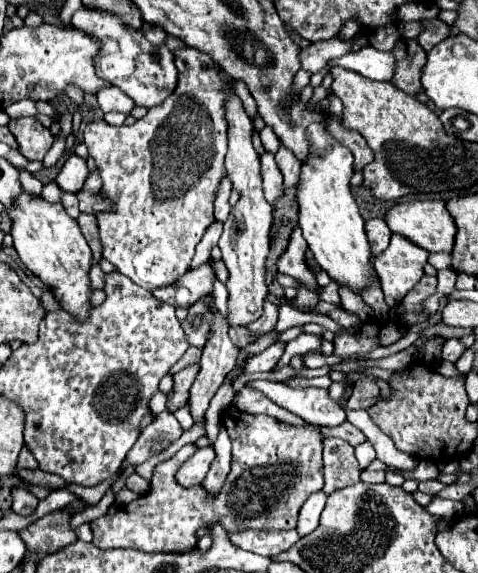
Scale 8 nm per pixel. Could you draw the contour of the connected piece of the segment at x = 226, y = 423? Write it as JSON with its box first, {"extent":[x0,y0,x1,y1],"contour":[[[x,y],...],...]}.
{"extent":[89,405,367,553],"contour":[[[233,405],[221,413],[221,423],[233,443],[233,459],[227,481],[215,499],[207,497],[201,485],[185,489],[175,481],[175,471],[195,451],[193,445],[187,445],[155,467],[153,487],[147,495],[119,507],[115,515],[103,515],[89,523],[93,529],[93,545],[101,549],[121,547],[147,553],[183,553],[195,549],[197,529],[219,521],[227,531],[239,531],[239,517],[257,519],[257,529],[295,529],[297,513],[305,499],[323,489],[323,439],[347,439],[353,447],[367,441],[367,437],[347,421],[331,429],[315,425],[299,427],[281,423],[269,415],[239,413]]]}

